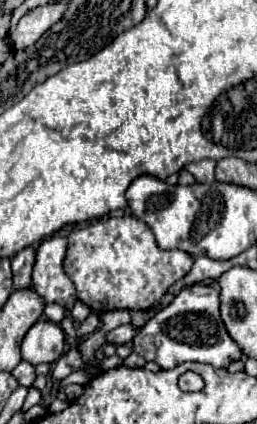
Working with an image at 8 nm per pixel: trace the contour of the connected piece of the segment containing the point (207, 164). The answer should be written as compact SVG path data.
M210 158L190 162L184 168L196 178L196 182L208 182L208 184L214 182L214 160L210 160Z

